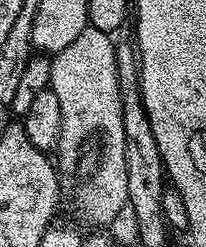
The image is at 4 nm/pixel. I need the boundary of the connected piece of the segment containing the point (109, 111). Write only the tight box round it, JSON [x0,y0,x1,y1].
[50,27,128,227]

